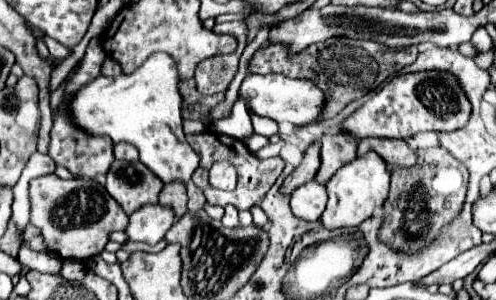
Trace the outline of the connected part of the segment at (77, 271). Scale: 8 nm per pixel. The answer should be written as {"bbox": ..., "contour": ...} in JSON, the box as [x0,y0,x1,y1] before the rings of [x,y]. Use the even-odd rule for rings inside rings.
{"bbox":[61,260,85,282],"contour":[[[63,260],[61,276],[67,278],[69,282],[71,282],[71,280],[73,280],[73,282],[79,282],[79,280],[85,278],[85,268],[81,266],[79,260],[75,260],[75,262],[73,262],[73,260]]]}

